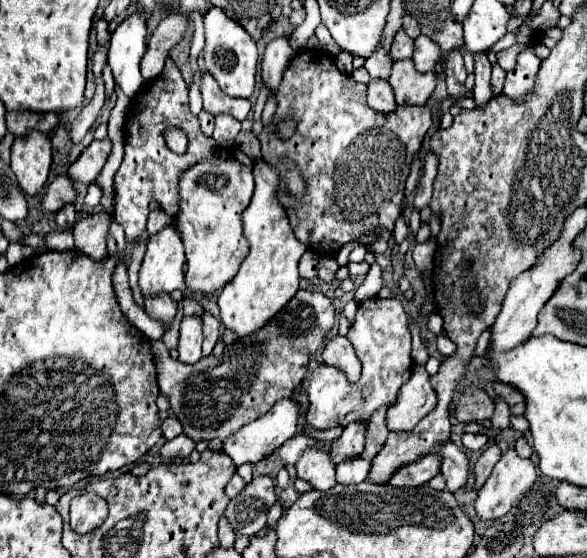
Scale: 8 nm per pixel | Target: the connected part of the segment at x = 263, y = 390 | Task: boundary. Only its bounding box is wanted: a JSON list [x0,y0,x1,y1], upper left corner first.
[150,289,334,441]

